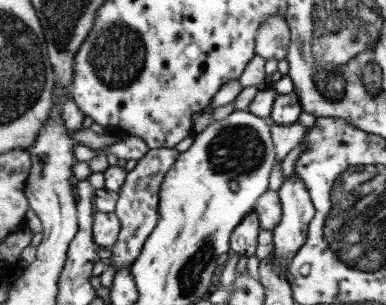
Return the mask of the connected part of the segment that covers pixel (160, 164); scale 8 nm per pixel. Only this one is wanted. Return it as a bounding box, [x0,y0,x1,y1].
[110,148,179,271]

